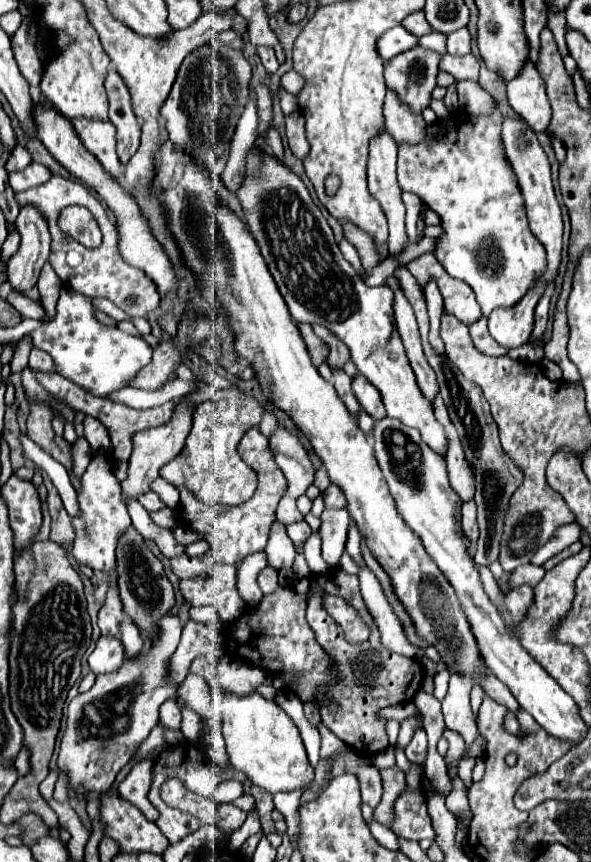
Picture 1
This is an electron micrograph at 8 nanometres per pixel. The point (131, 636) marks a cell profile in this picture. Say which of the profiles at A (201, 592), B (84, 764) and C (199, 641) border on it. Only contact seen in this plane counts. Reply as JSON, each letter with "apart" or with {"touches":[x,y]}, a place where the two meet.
{"A":"apart","B":{"touches":[136,654]},"C":"apart"}

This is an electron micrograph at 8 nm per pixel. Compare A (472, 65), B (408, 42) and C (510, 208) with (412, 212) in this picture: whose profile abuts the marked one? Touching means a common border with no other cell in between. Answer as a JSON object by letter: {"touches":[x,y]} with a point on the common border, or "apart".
{"A":"apart","B":"apart","C":{"touches":[415,195]}}

